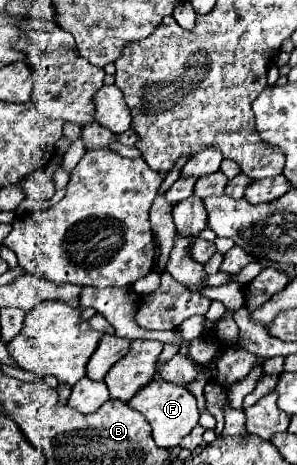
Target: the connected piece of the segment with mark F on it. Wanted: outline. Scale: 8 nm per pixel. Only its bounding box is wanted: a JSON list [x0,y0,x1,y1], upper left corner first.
[129,380,199,448]

